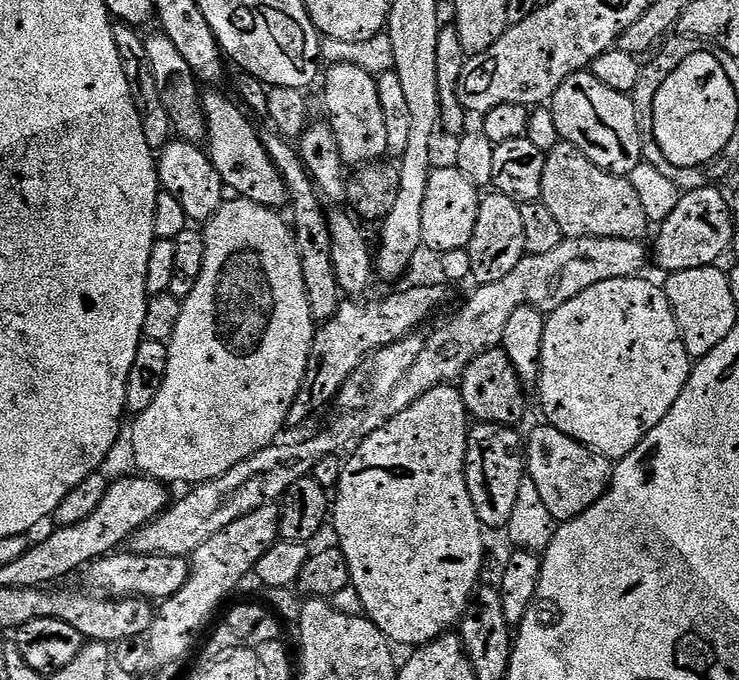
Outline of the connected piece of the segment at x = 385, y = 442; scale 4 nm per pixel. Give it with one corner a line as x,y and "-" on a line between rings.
444,384
440,388
430,390
430,394
418,398
418,402
414,402
414,406
402,410
402,414
398,414
390,422
386,422
386,426
374,430
374,434
370,434
365,440
355,445
354,451
351,453
353,456
345,462
344,469
340,472
340,485
336,488
336,496
334,492
334,507
330,512
331,523
336,523
335,543
342,550
342,554
350,566
351,587
358,590
358,598
364,607
364,615
374,621
378,630
382,630
382,634
387,636
393,645
419,646
445,635
451,629
448,628
451,624
452,627
459,625
461,617
478,588
476,579
479,578
480,571
484,568
483,534
485,535
485,533
476,532
480,520
478,514
475,513
475,506
471,502
465,476
469,429
470,417
464,406
464,399
460,396
459,387

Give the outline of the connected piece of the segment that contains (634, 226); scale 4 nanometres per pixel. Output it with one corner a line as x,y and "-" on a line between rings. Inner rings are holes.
567,142
556,144
554,150
546,153
540,200
554,214
562,236
569,240
597,236
643,241
650,229
646,210
642,210
642,202
630,181
594,166
582,150

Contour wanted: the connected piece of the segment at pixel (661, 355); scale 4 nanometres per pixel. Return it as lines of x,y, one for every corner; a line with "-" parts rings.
627,276
598,282
598,286
582,290
578,298
570,298
570,302
555,308
544,321
538,383
543,419
613,462
632,453
638,442
670,414
670,406
678,402
678,394
682,394
694,367
680,337
668,295
659,283
651,284
644,279

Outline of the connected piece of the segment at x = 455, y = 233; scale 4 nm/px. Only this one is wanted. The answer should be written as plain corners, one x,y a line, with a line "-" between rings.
448,166
448,168
437,167
430,174
428,185
426,186
426,198
422,202
423,245
437,253
467,248
470,238
474,238
474,222
478,222
481,199
481,189
474,187
455,166

